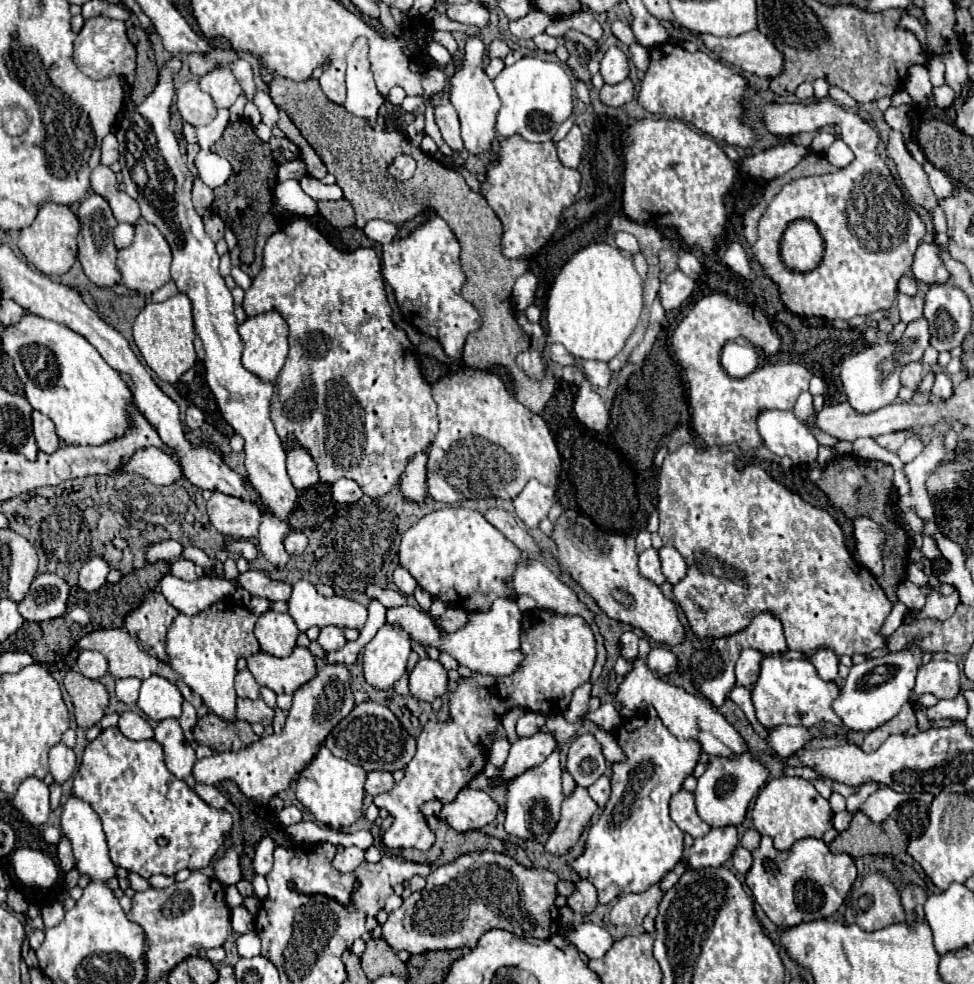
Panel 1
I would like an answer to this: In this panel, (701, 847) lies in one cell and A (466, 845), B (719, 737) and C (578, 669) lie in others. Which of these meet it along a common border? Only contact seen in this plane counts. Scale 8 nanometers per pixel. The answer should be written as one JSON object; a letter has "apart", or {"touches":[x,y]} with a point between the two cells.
{"A":"apart","B":"apart","C":"apart"}

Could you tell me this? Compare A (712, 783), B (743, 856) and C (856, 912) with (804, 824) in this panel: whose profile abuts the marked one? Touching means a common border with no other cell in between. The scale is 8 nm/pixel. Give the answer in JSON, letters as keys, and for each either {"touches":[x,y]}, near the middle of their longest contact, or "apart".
{"A":{"touches":[758,792]},"B":"apart","C":"apart"}

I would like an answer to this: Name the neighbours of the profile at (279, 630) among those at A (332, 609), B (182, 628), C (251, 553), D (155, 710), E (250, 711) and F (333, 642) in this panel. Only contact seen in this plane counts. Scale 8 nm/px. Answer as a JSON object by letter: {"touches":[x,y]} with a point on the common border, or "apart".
{"A":{"touches":[293,620]},"B":{"touches":[255,635]},"C":"apart","D":"apart","E":"apart","F":"apart"}

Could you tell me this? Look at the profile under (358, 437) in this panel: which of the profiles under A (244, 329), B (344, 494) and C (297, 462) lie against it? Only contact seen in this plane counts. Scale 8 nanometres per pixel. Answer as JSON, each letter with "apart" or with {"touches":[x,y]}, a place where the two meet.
{"A":{"touches":[286,337]},"B":{"touches":[353,481]},"C":{"touches":[311,457]}}

